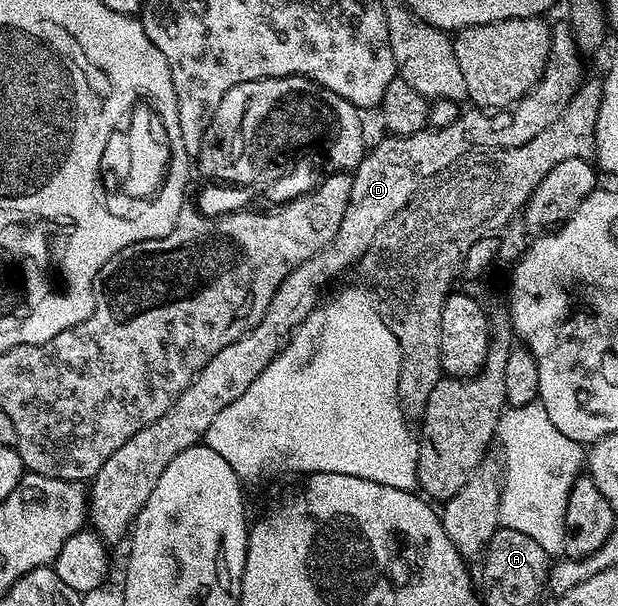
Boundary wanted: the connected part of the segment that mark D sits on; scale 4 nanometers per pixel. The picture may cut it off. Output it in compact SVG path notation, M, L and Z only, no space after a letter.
M555 25L550 31L550 59L546 61L544 72L530 93L525 94L519 102L515 102L509 108L495 109L493 112L486 108L463 109L462 115L452 124L448 124L448 128L440 128L439 130L427 128L415 134L387 136L382 143L367 153L357 170L353 171L352 192L348 196L348 208L344 208L344 220L340 220L340 228L336 228L336 236L332 236L332 240L328 244L324 244L324 248L320 248L320 252L316 252L308 260L304 260L304 264L297 266L291 274L284 276L280 288L276 288L272 300L268 300L268 308L264 312L260 324L256 324L248 333L240 336L240 340L228 344L228 348L220 348L220 352L216 352L216 356L212 356L212 360L208 360L208 364L204 364L204 368L192 380L192 384L188 384L188 388L184 388L184 392L180 392L180 396L174 401L172 408L168 408L168 412L164 412L164 416L160 416L160 420L140 428L140 432L136 432L136 436L132 436L132 440L128 440L123 446L116 448L116 452L112 452L112 456L108 456L104 468L100 468L98 475L89 483L88 522L93 530L102 537L103 542L107 544L118 542L122 538L122 533L125 530L127 533L133 527L134 519L144 508L148 496L152 496L152 488L156 488L156 480L160 480L160 476L164 476L164 468L168 468L168 464L172 464L172 460L176 460L176 456L180 456L180 452L199 445L206 437L208 424L212 424L212 420L216 420L216 416L220 416L220 412L224 412L224 408L228 408L228 404L232 404L232 400L236 400L236 396L243 394L252 384L252 380L256 380L256 376L260 376L260 372L264 372L264 368L268 368L270 361L290 341L299 324L319 305L318 293L321 292L322 285L344 273L349 266L357 267L368 252L376 232L380 232L380 228L384 228L385 222L392 220L392 216L396 216L396 212L400 212L400 208L404 208L404 204L408 204L408 200L412 200L412 196L420 187L425 186L431 178L435 178L440 172L444 172L444 168L448 168L456 160L460 160L464 155L472 154L476 150L516 148L520 144L526 144L528 140L532 140L540 132L544 132L544 128L548 128L548 124L553 124L560 117L560 112L564 112L564 108L568 108L572 96L576 96L576 92L582 87L584 81L582 61L584 61L583 55L580 53L577 44L574 43L574 33L570 30L569 25Z

